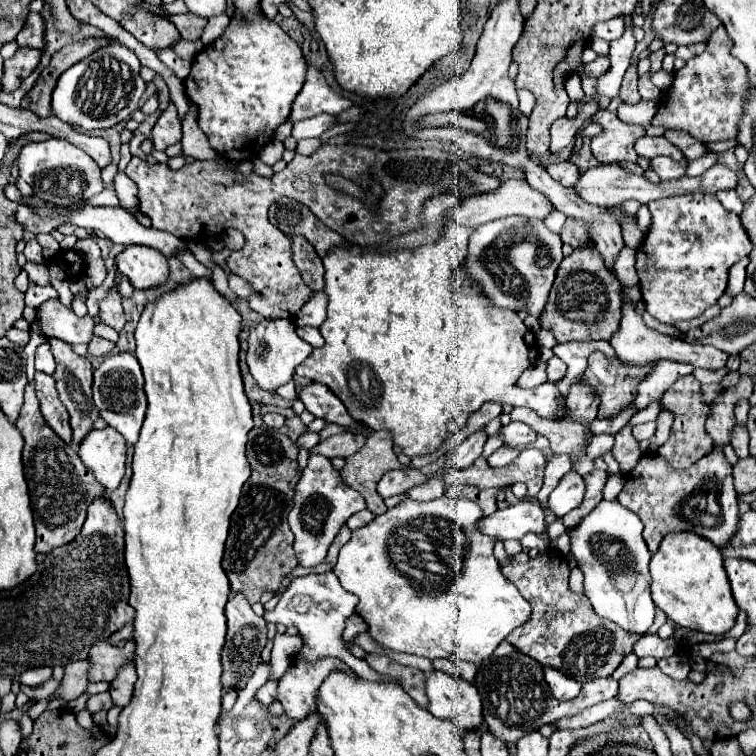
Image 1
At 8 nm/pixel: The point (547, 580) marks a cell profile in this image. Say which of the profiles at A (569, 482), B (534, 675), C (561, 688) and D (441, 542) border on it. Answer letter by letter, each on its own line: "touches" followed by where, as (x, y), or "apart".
A: apart
B: touches (524, 652)
C: touches (564, 673)
D: touches (521, 596)

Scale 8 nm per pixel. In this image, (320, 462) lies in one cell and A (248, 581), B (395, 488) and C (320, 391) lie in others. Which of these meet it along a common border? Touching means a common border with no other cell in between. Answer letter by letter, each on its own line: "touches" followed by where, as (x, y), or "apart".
A: touches (289, 525)
B: apart
C: apart

